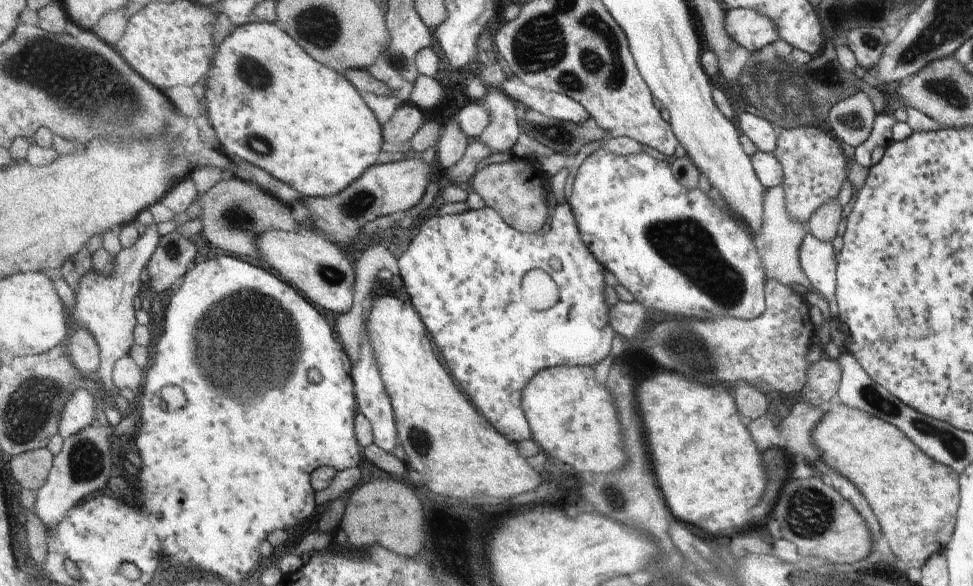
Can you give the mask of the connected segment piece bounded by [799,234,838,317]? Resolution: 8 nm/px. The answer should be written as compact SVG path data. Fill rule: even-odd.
M807 234L800 244L799 262L811 287L827 301L830 316L836 317L837 255L832 243L820 242Z

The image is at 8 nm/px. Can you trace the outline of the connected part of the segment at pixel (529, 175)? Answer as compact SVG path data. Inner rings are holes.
M513 156L513 162L492 163L474 177L474 190L487 202L487 206L496 209L512 228L520 229L524 234L540 234L546 224L551 223L550 204L547 187L549 176L539 168L538 159L526 159Z

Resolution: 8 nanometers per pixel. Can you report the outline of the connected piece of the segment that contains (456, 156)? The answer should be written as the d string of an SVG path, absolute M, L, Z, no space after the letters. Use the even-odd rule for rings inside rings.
M454 117L445 126L443 138L439 142L437 164L441 172L446 172L454 166L458 166L464 160L471 141L470 136L460 126L457 117Z

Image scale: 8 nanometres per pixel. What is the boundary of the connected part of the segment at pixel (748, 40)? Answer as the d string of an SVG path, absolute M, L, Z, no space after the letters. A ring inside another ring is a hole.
M728 8L725 13L724 28L728 36L748 52L755 53L779 39L776 24L760 12Z

